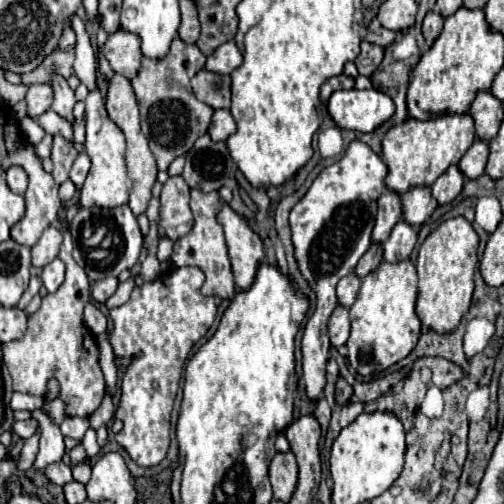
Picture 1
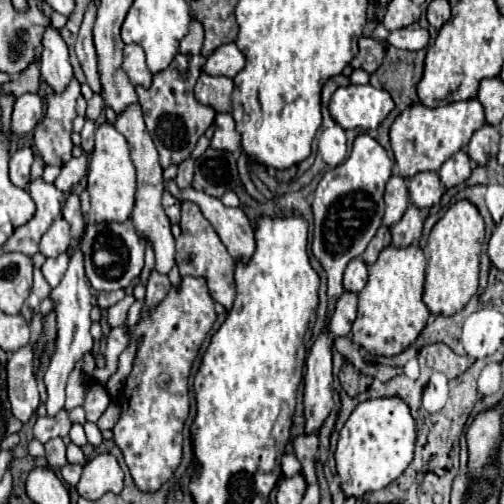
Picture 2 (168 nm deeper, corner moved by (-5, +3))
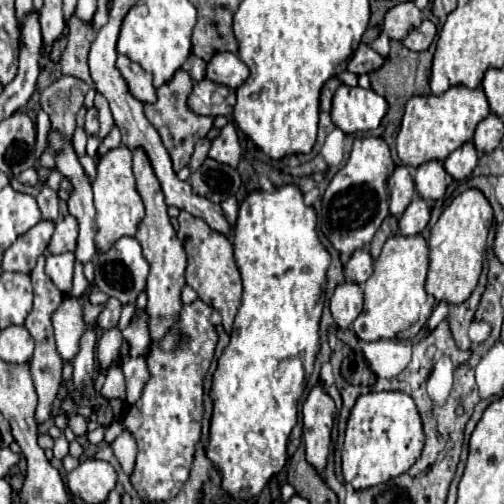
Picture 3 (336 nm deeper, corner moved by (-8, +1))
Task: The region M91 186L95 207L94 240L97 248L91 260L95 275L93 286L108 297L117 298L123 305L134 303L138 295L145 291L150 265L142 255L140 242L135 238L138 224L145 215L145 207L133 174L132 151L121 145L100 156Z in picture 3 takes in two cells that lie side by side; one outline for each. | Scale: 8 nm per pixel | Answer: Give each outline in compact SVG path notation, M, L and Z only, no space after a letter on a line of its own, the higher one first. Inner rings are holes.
M126 146L108 150L97 161L96 177L91 181L95 207L94 237L97 251L107 252L123 236L135 237L137 227L145 215L144 203L138 194L136 179L133 174L132 151Z
M123 236L114 242L107 252L96 251L91 261L94 265L95 275L93 286L98 290L102 290L108 297L117 298L121 304L126 305L128 303L134 303L135 300L138 299L138 295L142 293L142 291L145 291L150 265L142 255L140 242L138 242L135 237Z

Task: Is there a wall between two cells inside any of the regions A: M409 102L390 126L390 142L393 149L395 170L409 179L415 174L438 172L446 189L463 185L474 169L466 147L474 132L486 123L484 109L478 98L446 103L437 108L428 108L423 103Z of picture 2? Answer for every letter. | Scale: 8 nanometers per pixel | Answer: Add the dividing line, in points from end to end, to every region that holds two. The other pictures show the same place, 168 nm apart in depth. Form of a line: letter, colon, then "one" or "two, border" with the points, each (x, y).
A: two, border (465, 149), (462, 148), (455, 151), (440, 166), (438, 171)

